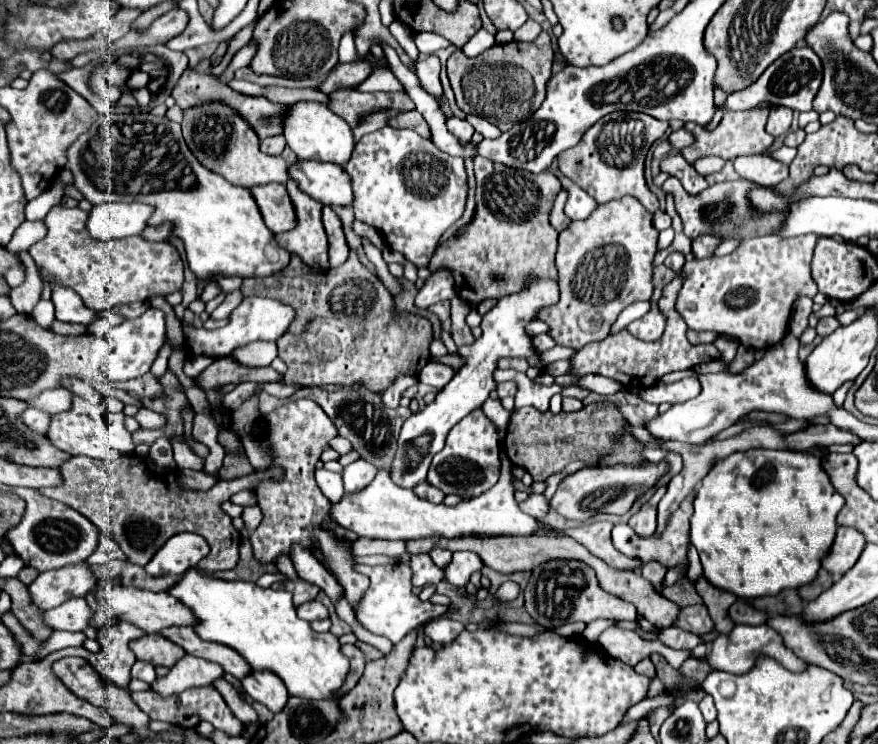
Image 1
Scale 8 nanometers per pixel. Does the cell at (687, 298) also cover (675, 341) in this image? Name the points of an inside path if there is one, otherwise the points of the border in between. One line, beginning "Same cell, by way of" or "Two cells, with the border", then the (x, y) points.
Two cells, with the border (680, 280), (682, 281), (682, 286), (680, 287), (678, 294), (676, 295), (676, 300), (674, 301), (674, 309), (675, 312), (685, 321), (687, 328)

